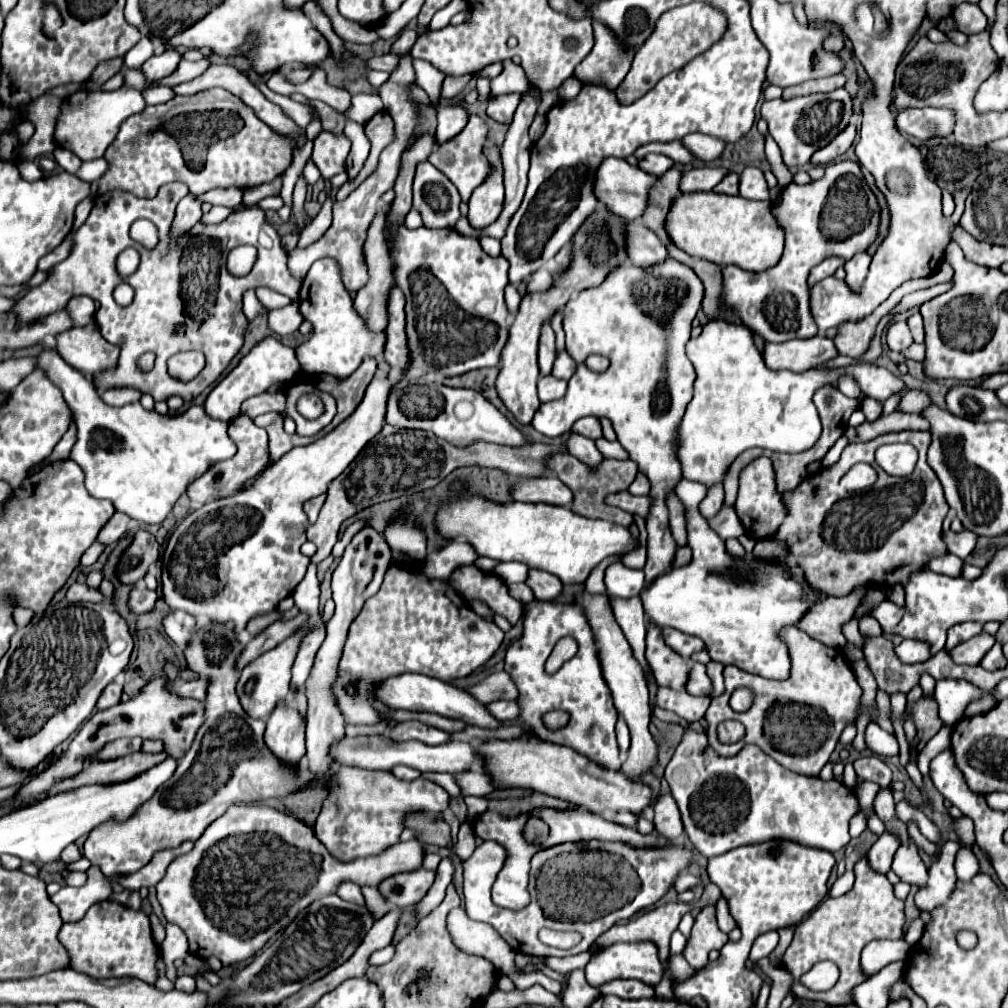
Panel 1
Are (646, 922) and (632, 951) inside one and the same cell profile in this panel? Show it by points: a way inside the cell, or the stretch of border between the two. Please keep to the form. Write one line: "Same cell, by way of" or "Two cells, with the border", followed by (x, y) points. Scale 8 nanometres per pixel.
Two cells, with the border (599, 947), (609, 946), (610, 944), (618, 942), (652, 941), (658, 947), (660, 958), (664, 962), (668, 962)

